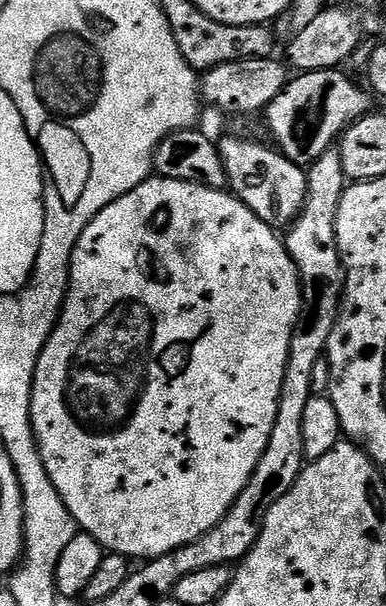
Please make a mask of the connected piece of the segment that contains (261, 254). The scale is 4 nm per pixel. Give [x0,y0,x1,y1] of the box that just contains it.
[30,176,302,560]

